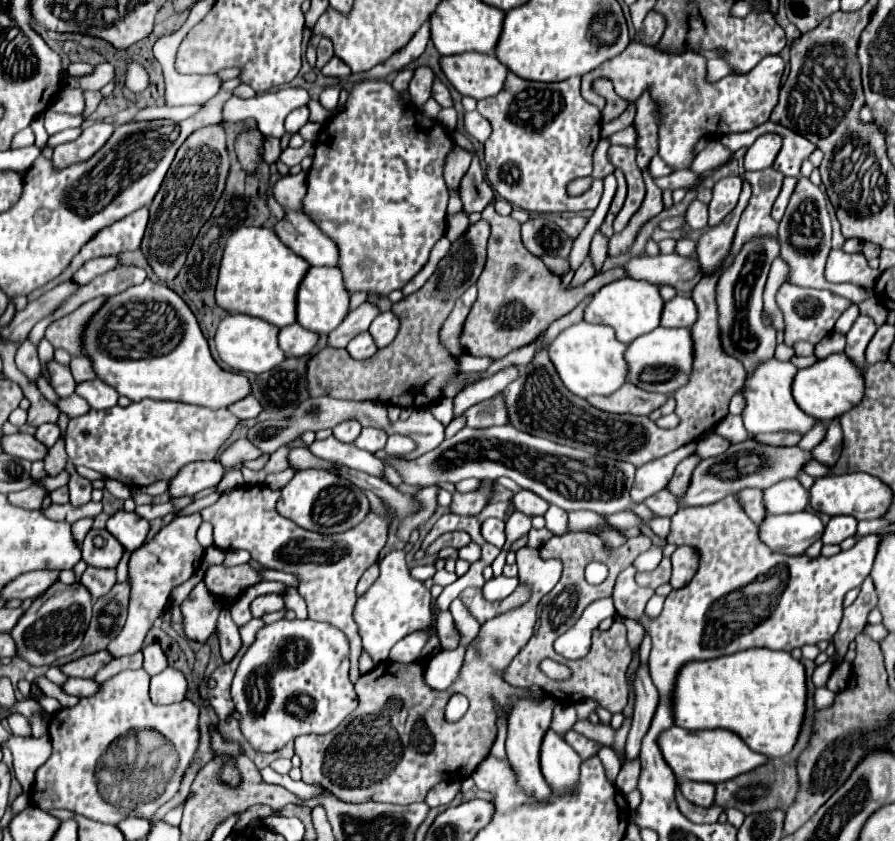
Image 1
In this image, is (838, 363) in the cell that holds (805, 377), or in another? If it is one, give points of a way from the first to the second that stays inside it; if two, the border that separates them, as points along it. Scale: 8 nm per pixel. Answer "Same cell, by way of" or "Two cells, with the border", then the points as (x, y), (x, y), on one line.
Same cell, by way of (821, 368)

